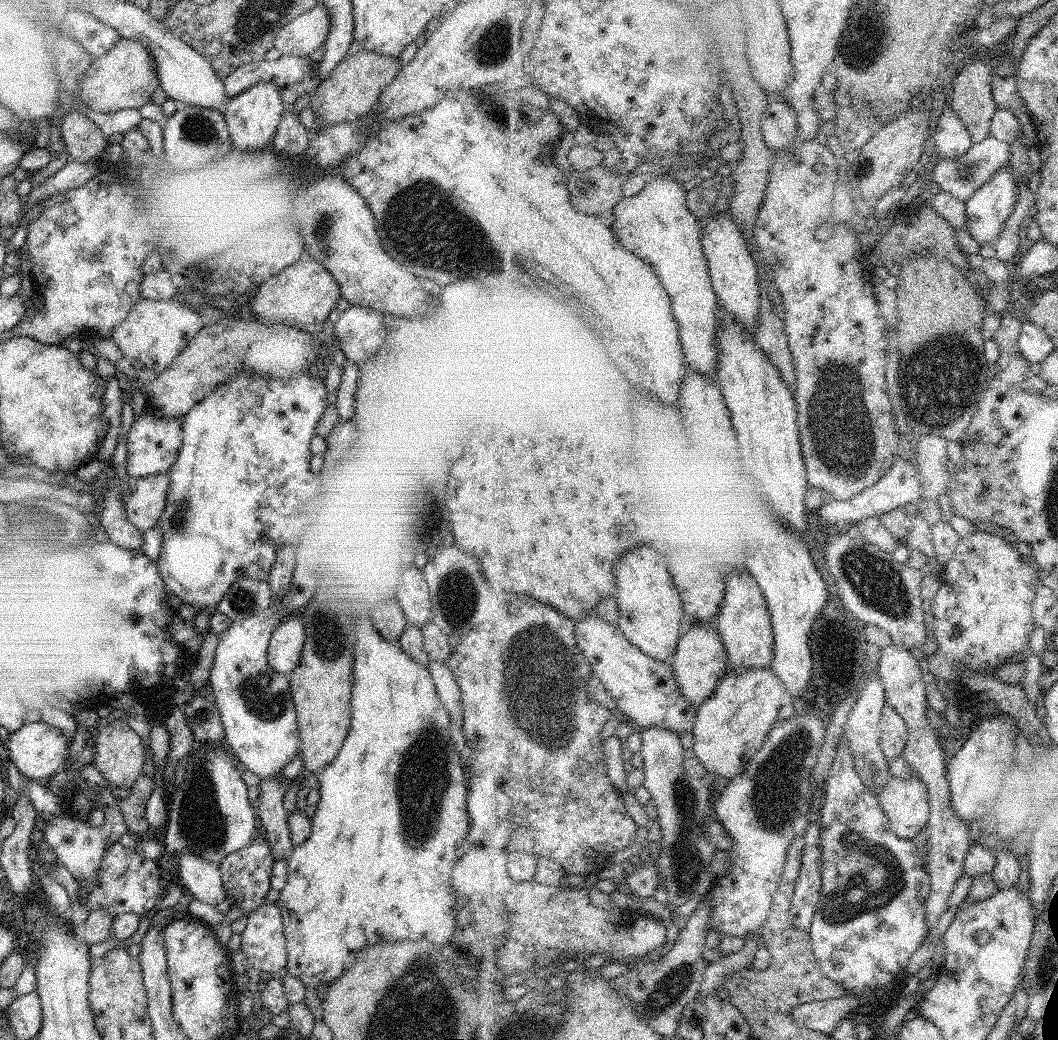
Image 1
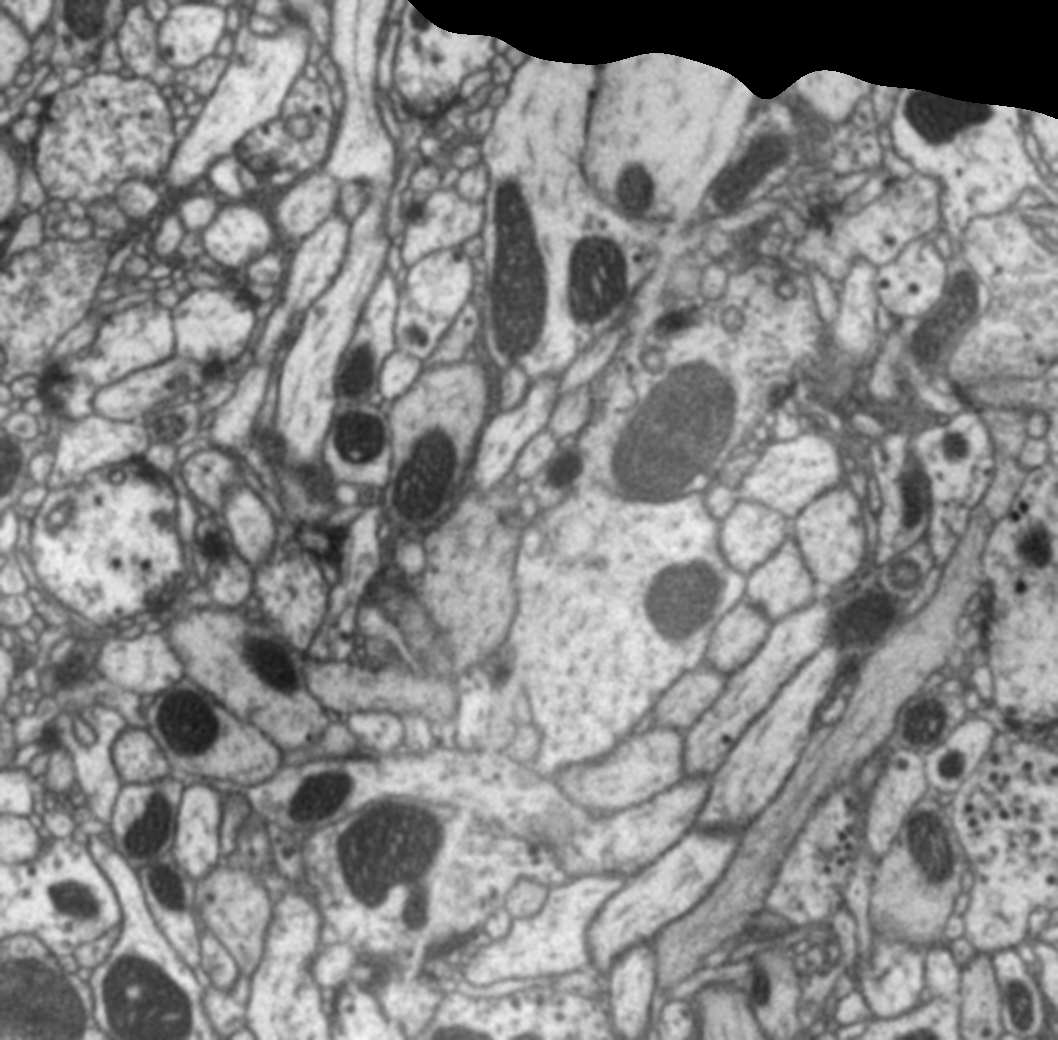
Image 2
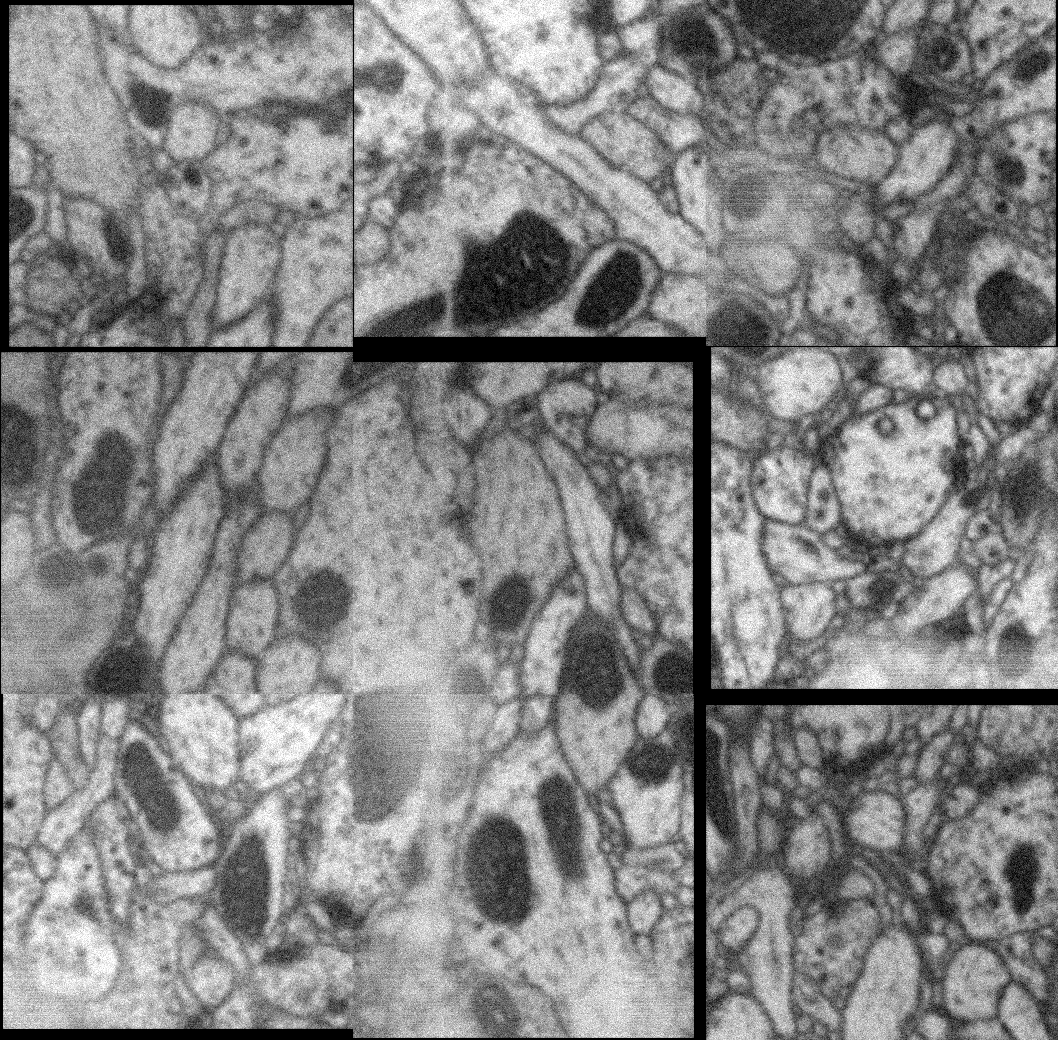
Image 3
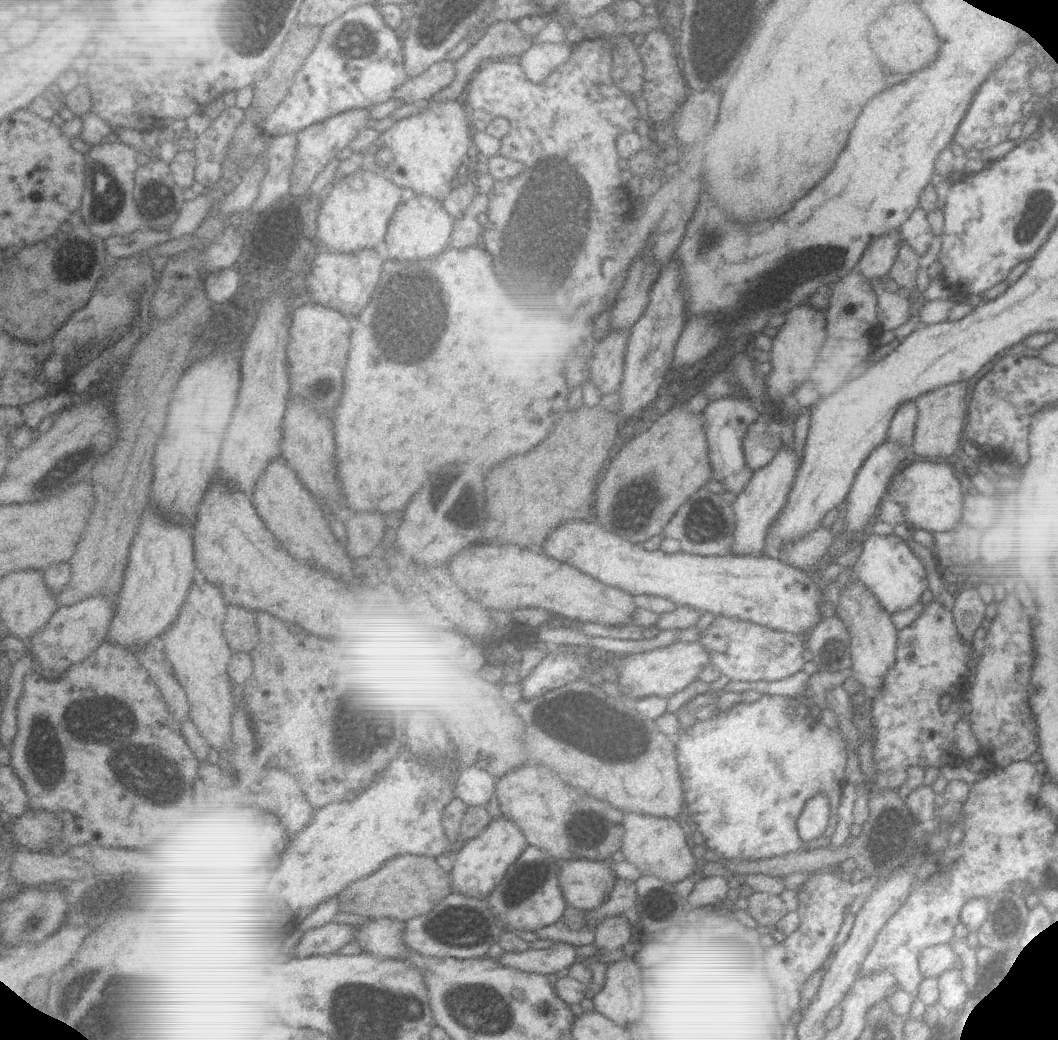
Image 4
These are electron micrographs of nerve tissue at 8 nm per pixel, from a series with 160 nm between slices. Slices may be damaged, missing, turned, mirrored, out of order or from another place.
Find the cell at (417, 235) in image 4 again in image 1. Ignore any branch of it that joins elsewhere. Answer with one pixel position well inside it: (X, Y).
(653, 617)

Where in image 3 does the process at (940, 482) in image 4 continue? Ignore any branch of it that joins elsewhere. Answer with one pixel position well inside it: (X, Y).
(876, 822)

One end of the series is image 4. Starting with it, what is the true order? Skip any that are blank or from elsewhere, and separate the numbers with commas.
4, 2, 3, 1

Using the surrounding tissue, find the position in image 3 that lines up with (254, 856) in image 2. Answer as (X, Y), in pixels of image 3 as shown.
(635, 214)

